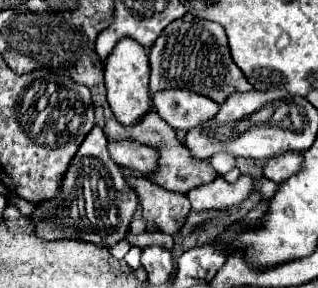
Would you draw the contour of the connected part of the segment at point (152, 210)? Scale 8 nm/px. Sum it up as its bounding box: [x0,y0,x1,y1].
[126,176,190,234]

